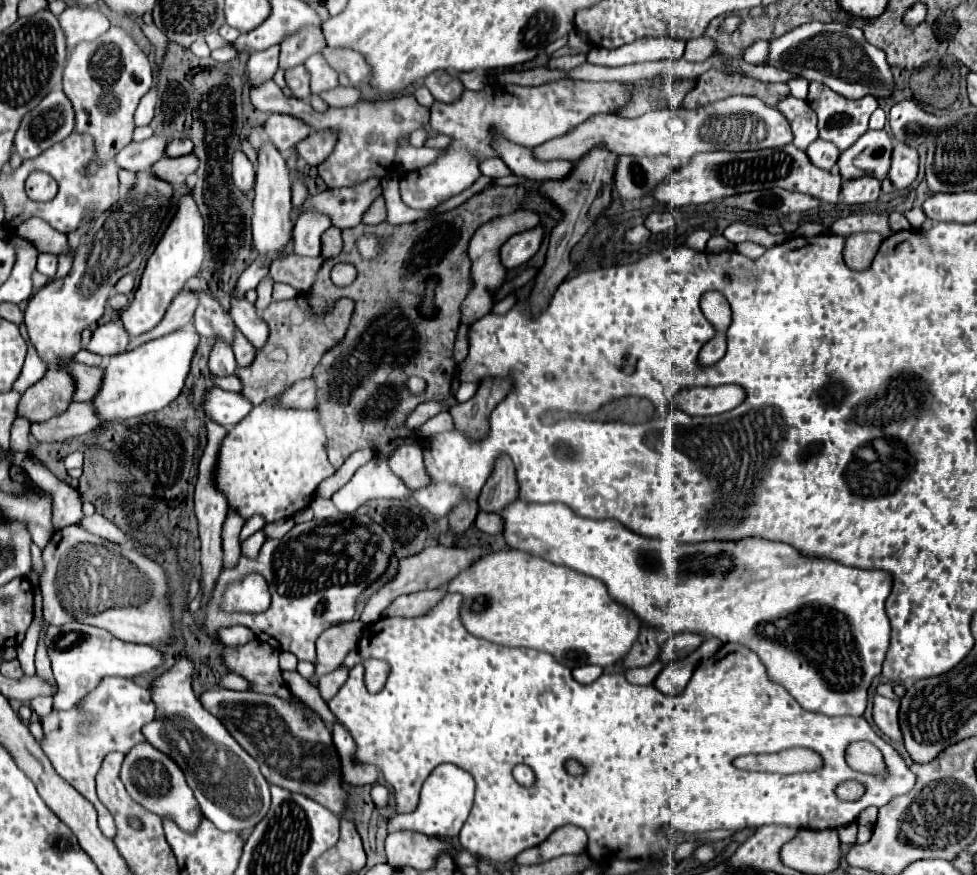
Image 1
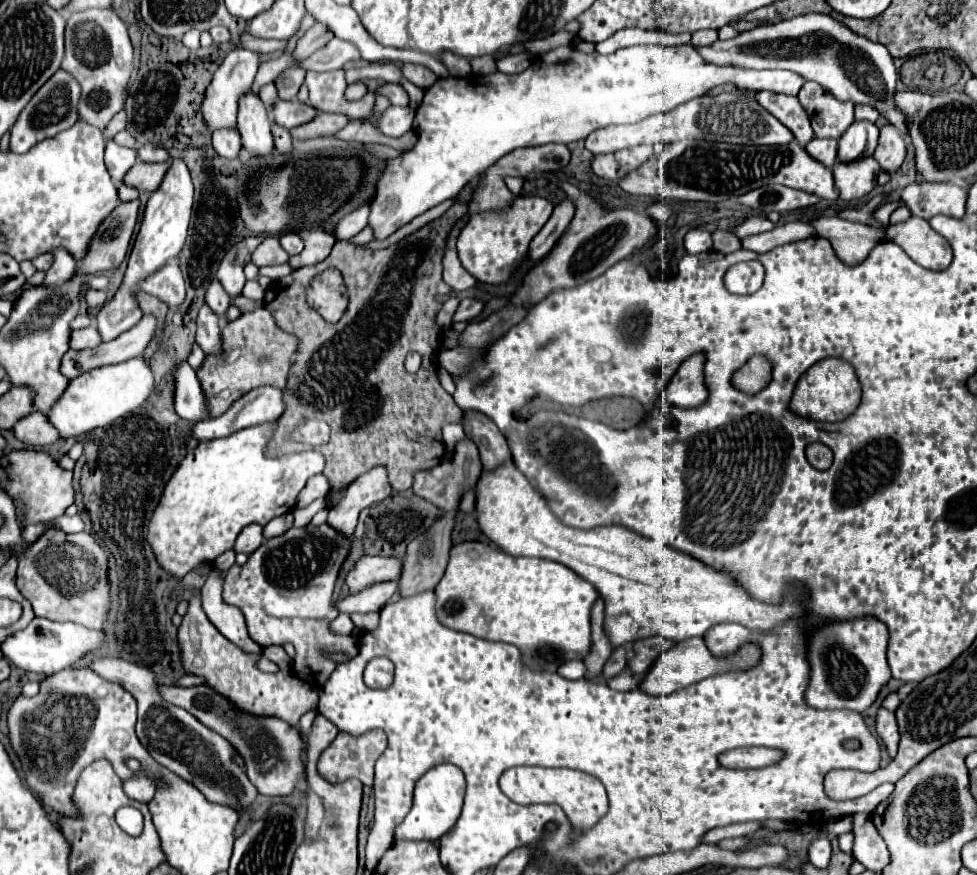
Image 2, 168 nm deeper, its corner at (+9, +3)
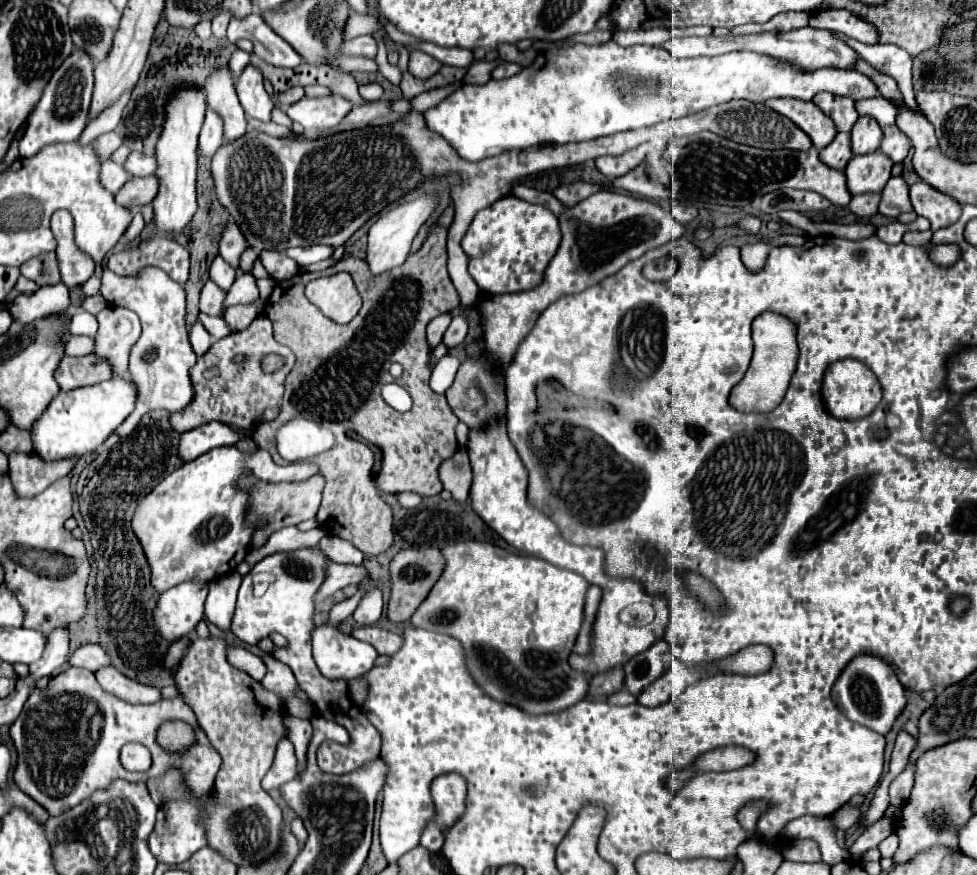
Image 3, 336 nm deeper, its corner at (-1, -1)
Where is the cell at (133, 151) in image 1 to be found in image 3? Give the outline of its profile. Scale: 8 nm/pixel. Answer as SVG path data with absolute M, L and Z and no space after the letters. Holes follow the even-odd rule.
M110 159L100 165L100 185L106 191L116 193L126 181L128 181L128 175L126 175L126 171L122 171L122 165L118 165Z

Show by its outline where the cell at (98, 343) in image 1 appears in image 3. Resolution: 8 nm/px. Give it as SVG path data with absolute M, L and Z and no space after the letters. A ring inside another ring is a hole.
M70 335L64 347L66 355L74 355L74 357L82 357L82 355L90 355L94 351L94 339L90 337L82 337L82 335Z

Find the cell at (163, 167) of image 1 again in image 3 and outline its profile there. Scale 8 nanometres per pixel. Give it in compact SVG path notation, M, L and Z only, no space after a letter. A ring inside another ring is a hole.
M154 175L142 179L128 179L126 185L116 193L114 201L126 209L136 209L154 199L158 191L158 179Z

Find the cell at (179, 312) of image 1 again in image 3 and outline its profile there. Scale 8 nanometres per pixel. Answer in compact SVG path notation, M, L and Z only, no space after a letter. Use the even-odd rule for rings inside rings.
M96 355L62 357L54 377L62 391L72 391L110 379L112 367Z

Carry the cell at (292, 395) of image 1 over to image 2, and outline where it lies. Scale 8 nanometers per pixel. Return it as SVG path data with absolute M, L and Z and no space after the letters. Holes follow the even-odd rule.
M270 385L252 389L248 395L240 397L224 415L196 423L192 435L200 441L208 441L214 437L226 437L242 427L276 421L286 409L282 395L282 389Z

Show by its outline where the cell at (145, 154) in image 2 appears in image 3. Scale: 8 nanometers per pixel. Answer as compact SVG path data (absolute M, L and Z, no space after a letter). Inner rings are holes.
M132 151L124 161L124 169L130 177L148 177L154 175L154 157L146 157L140 151Z

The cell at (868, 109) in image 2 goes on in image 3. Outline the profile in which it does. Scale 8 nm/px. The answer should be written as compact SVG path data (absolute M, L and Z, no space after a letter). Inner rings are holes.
M884 97L856 101L854 107L856 107L858 115L870 115L870 117L874 117L880 123L880 127L888 127L888 125L896 123L898 109L890 101L886 101Z

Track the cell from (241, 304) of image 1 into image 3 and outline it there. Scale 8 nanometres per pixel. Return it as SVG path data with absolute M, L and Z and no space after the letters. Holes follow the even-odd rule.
M226 223L222 233L220 233L220 255L228 261L234 263L234 267L238 267L238 257L240 253L246 249L246 239L240 233L240 229L234 223Z

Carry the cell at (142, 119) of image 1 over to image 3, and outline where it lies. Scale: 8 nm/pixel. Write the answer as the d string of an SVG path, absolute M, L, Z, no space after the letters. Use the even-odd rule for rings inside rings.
M110 131L110 133L100 135L100 137L94 141L94 151L96 151L96 155L98 155L100 161L106 161L120 145L122 145L122 137L116 135L114 131Z

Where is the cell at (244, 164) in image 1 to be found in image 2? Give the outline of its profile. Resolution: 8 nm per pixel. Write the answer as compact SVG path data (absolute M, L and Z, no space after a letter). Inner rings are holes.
M218 129L212 133L212 143L218 155L234 159L240 155L242 151L242 143L240 143L240 135L238 131L228 131L228 129Z

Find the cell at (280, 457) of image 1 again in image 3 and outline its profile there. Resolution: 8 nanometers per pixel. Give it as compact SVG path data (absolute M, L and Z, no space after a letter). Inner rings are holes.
M232 447L212 449L198 459L184 463L168 477L164 477L136 507L132 517L134 535L138 537L146 561L150 565L150 585L162 593L184 581L210 583L236 569L250 549L250 535L254 529L246 523L248 495L236 489L236 479L242 473L252 473L262 481L302 481L318 473L310 463L276 465L264 449L242 453ZM220 517L220 531L210 529L210 521Z

